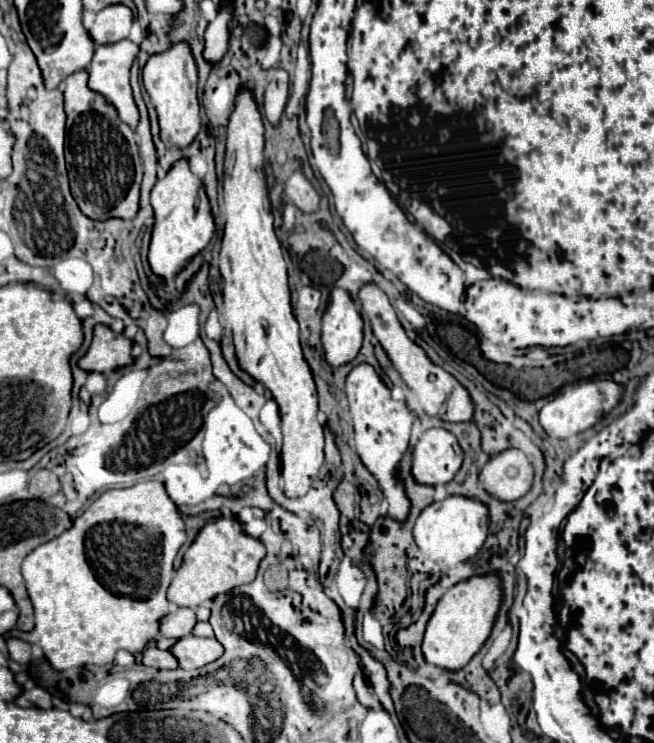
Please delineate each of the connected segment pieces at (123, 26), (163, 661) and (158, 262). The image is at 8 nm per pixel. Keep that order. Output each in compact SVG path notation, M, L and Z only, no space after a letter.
M111 4L101 12L97 12L95 24L91 26L89 34L93 36L95 42L109 44L127 38L131 24L133 24L131 8L125 4Z
M157 646L145 648L143 664L155 666L155 668L179 668L179 660L169 650L159 650Z
M187 158L177 160L169 168L165 178L157 180L151 192L151 206L155 210L155 226L149 246L149 264L157 276L173 280L187 264L187 260L209 244L215 232L213 212L205 192L205 184L199 176L191 172L191 164Z

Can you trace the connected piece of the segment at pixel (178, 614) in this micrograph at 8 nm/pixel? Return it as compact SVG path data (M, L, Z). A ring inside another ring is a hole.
M177 608L161 622L161 634L167 638L185 638L193 632L197 616L193 608Z

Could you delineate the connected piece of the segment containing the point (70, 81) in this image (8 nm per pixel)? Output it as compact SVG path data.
M79 70L63 82L67 140L65 160L69 170L71 192L83 210L93 220L111 216L131 220L139 212L139 190L143 178L143 162L139 158L135 132L121 122L115 106L99 92L87 86L89 72Z

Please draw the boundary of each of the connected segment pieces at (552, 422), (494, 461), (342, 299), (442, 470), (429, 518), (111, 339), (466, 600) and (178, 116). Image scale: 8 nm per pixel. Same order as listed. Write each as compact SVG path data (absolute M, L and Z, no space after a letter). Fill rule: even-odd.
M595 380L595 382L581 382L575 386L565 386L555 400L543 406L539 412L539 422L545 428L545 432L553 438L569 438L573 434L585 432L601 422L605 414L609 414L621 400L623 386L613 380Z
M509 448L493 456L479 474L479 480L487 492L499 500L511 502L525 496L533 486L533 464L525 452Z
M343 288L331 292L321 332L325 358L331 366L341 366L351 362L363 342L363 318L357 310L351 294Z
M445 428L427 430L413 448L413 476L419 484L439 486L453 480L463 464L463 450Z
M447 496L441 502L433 502L429 504L417 518L415 526L413 526L413 538L419 546L419 550L433 558L433 560L441 560L449 566L455 566L463 560L469 560L471 556L475 556L479 552L479 548L483 546L485 538L489 532L489 508L471 496Z
M105 324L95 326L95 336L89 352L79 360L79 366L89 372L113 372L123 366L131 366L133 340L125 334L113 332Z
M499 572L475 574L465 582L459 582L453 588L449 588L437 602L435 612L427 622L427 630L423 638L425 660L445 670L463 668L491 636L501 600L503 600L503 582Z
M177 42L169 50L153 54L143 68L143 86L159 114L161 138L171 138L173 148L191 144L201 130L201 106L197 98L197 64L187 42Z

